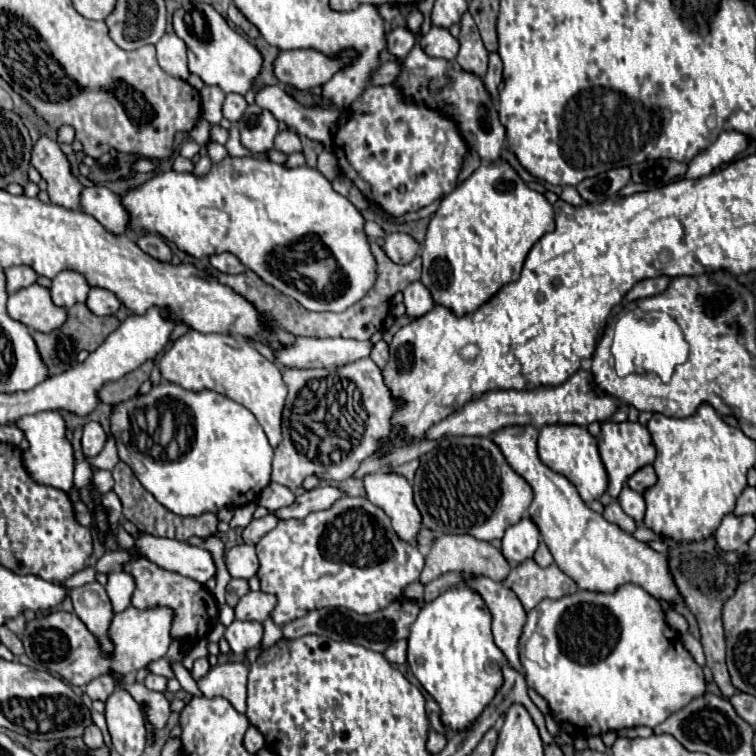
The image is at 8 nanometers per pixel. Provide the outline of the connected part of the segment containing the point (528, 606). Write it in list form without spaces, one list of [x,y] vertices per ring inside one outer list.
[[[526,560],[524,564],[514,566],[506,578],[506,584],[512,588],[512,592],[516,592],[526,612],[536,608],[544,598],[560,598],[578,590],[576,582],[556,564],[540,568],[534,560]]]

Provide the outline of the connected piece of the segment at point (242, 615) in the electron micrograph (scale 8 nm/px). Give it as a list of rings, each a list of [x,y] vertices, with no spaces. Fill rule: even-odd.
[[[248,592],[244,598],[240,598],[234,614],[238,620],[256,620],[264,622],[272,616],[276,608],[276,596],[266,592]]]

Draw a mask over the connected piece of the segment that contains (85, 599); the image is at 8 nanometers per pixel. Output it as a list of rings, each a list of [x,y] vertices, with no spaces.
[[[90,582],[70,592],[76,616],[86,624],[86,628],[96,636],[100,648],[106,656],[114,652],[114,642],[108,634],[112,624],[112,606],[102,584]]]

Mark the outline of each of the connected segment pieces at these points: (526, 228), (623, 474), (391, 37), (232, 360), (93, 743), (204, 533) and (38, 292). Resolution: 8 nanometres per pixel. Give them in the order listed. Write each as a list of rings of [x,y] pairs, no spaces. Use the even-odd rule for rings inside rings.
[[[498,160],[492,164],[484,164],[472,172],[454,192],[442,198],[438,210],[434,212],[426,242],[422,246],[422,278],[420,282],[430,288],[430,294],[436,304],[442,304],[456,312],[458,316],[474,312],[482,306],[500,286],[506,282],[514,282],[520,278],[520,270],[532,246],[548,232],[554,230],[554,208],[552,204],[538,192],[530,190],[518,172],[506,162]]]
[[[604,422],[602,424],[602,434],[598,438],[598,448],[600,448],[600,458],[606,466],[608,472],[608,494],[612,498],[618,498],[622,488],[626,486],[628,478],[638,472],[640,468],[648,466],[654,462],[656,450],[654,444],[650,440],[650,432],[646,426],[642,424],[632,424],[632,422],[624,422],[624,424],[612,424],[612,422]]]
[[[398,26],[388,34],[386,44],[388,44],[388,52],[396,58],[396,62],[402,62],[408,56],[408,52],[414,48],[416,36],[412,36],[412,32],[408,32],[404,26]]]
[[[188,330],[164,352],[158,362],[158,368],[162,372],[162,378],[180,384],[186,390],[198,392],[210,388],[246,406],[256,416],[258,424],[264,428],[270,444],[276,448],[276,444],[280,442],[278,416],[282,416],[282,406],[288,394],[286,384],[282,382],[280,370],[244,338]]]
[[[92,724],[92,728],[86,728],[84,732],[84,742],[90,750],[98,750],[104,746],[104,740],[102,740],[102,732],[98,730],[96,724]]]
[[[118,462],[112,474],[114,474],[114,492],[118,494],[118,498],[124,506],[124,518],[130,520],[132,524],[136,524],[142,534],[150,534],[150,536],[158,536],[158,538],[174,538],[174,540],[184,542],[190,536],[208,538],[218,532],[218,516],[216,514],[200,514],[200,516],[182,518],[182,516],[170,512],[168,508],[164,508],[160,502],[154,500],[154,496],[136,480],[134,472],[124,462]]]
[[[32,284],[20,292],[8,296],[8,314],[38,332],[52,332],[66,320],[66,310],[56,308],[48,296],[48,288]]]

